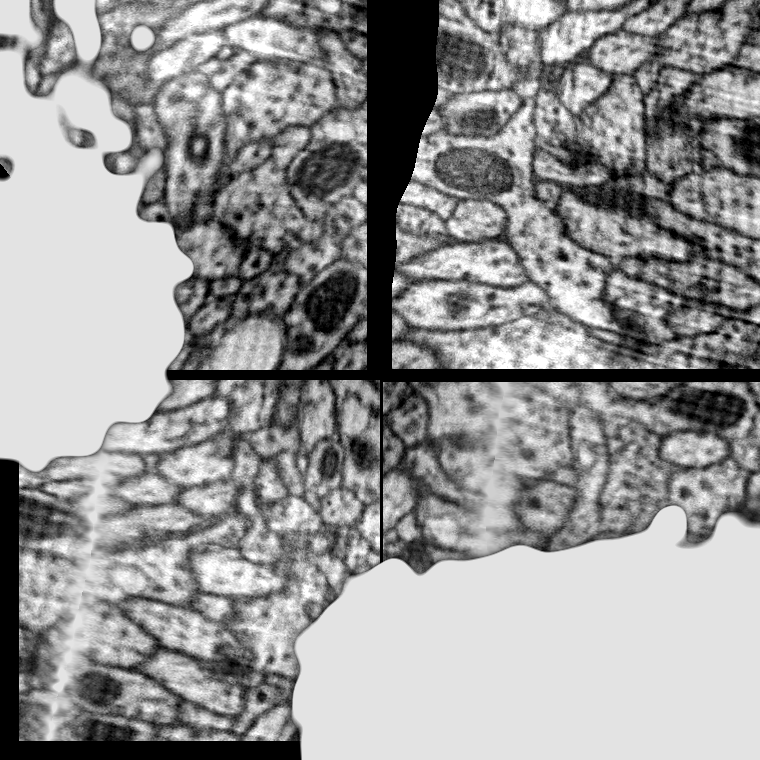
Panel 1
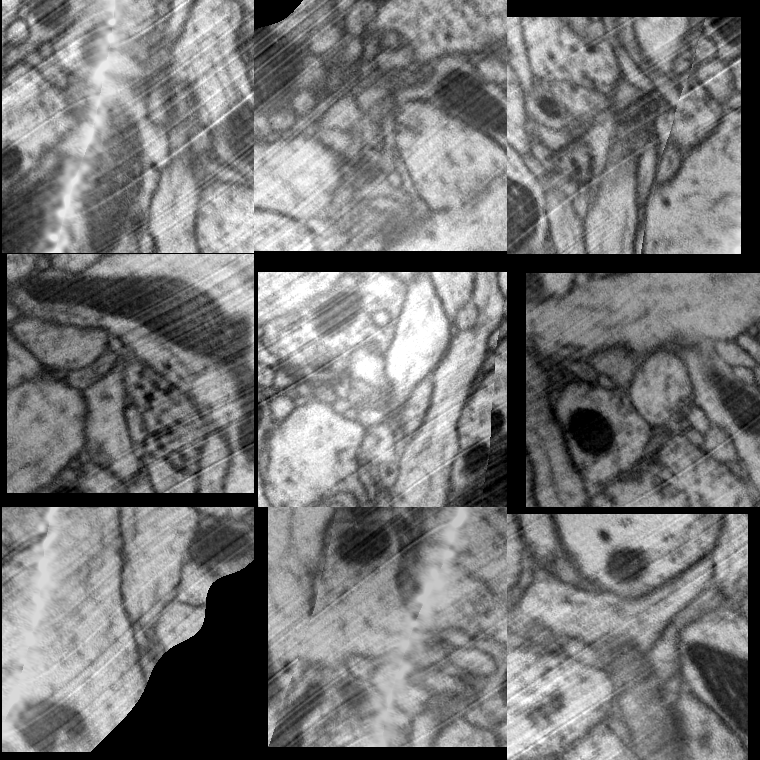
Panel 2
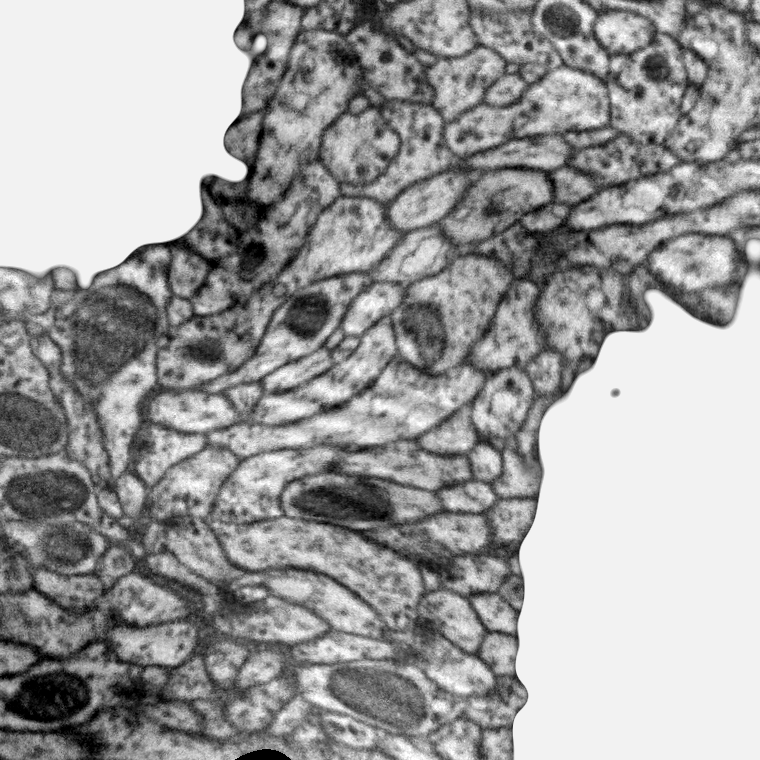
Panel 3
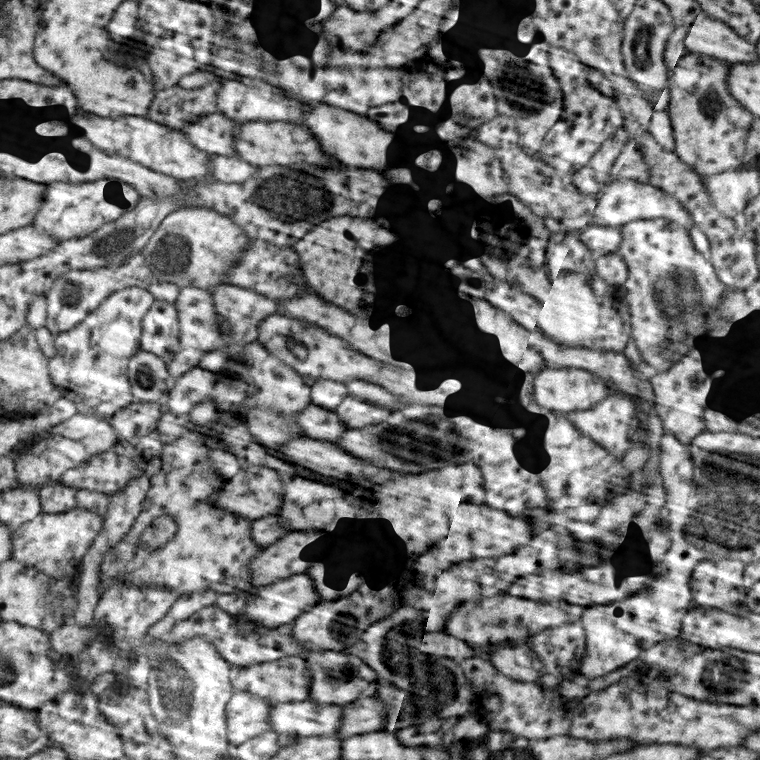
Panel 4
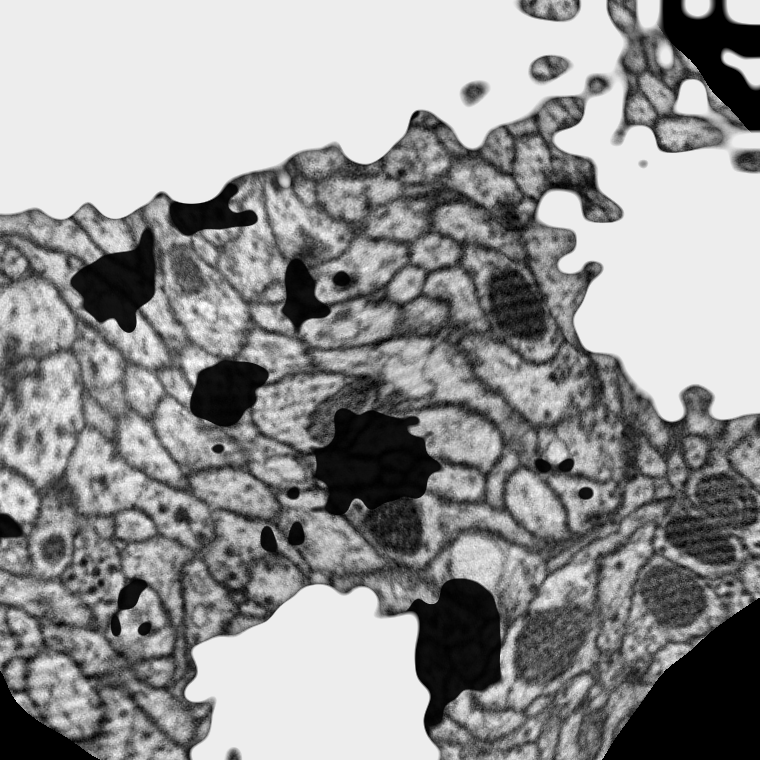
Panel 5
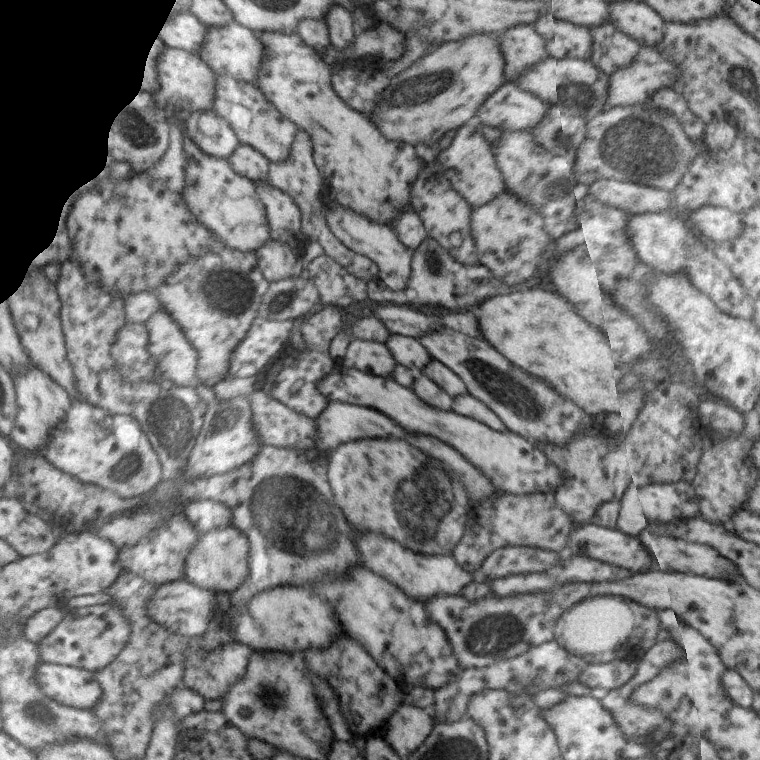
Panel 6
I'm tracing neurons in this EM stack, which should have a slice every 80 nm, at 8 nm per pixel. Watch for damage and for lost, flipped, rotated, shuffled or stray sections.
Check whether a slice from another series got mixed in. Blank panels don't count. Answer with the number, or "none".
2

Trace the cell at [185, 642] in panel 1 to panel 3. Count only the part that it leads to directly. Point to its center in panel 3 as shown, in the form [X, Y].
[497, 617]

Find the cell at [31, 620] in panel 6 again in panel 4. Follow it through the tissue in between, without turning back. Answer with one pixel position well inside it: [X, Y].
[123, 24]

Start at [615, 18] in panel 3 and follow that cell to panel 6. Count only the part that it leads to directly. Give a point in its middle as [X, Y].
[73, 686]

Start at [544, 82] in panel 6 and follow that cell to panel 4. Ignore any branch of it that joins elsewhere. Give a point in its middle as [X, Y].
[306, 718]

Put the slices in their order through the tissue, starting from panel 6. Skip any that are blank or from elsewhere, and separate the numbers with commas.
6, 1, 4, 5, 3

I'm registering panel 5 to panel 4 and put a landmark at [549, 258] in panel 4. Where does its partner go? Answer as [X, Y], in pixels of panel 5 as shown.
[446, 547]

